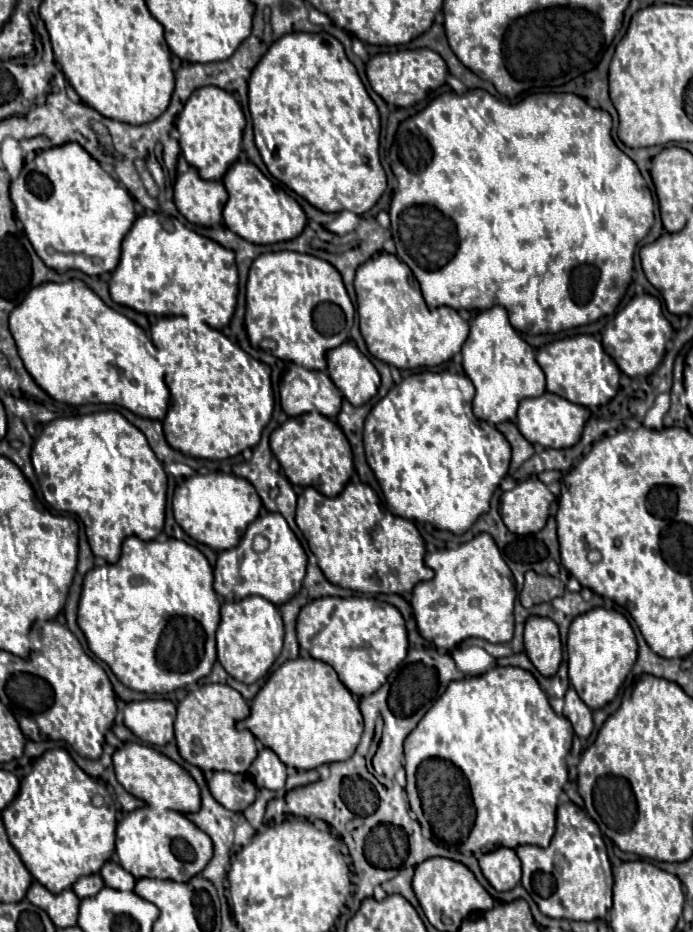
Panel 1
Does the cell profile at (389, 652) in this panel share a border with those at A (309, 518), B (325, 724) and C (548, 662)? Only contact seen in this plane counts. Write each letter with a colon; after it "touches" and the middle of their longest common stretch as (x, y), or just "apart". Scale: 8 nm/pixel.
A: touches (364, 595)
B: touches (335, 671)
C: apart

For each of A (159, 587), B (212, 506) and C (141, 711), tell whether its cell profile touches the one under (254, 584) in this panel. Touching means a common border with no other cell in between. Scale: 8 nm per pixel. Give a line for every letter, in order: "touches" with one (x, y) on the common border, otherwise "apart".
A: touches (213, 586)
B: touches (242, 535)
C: apart

